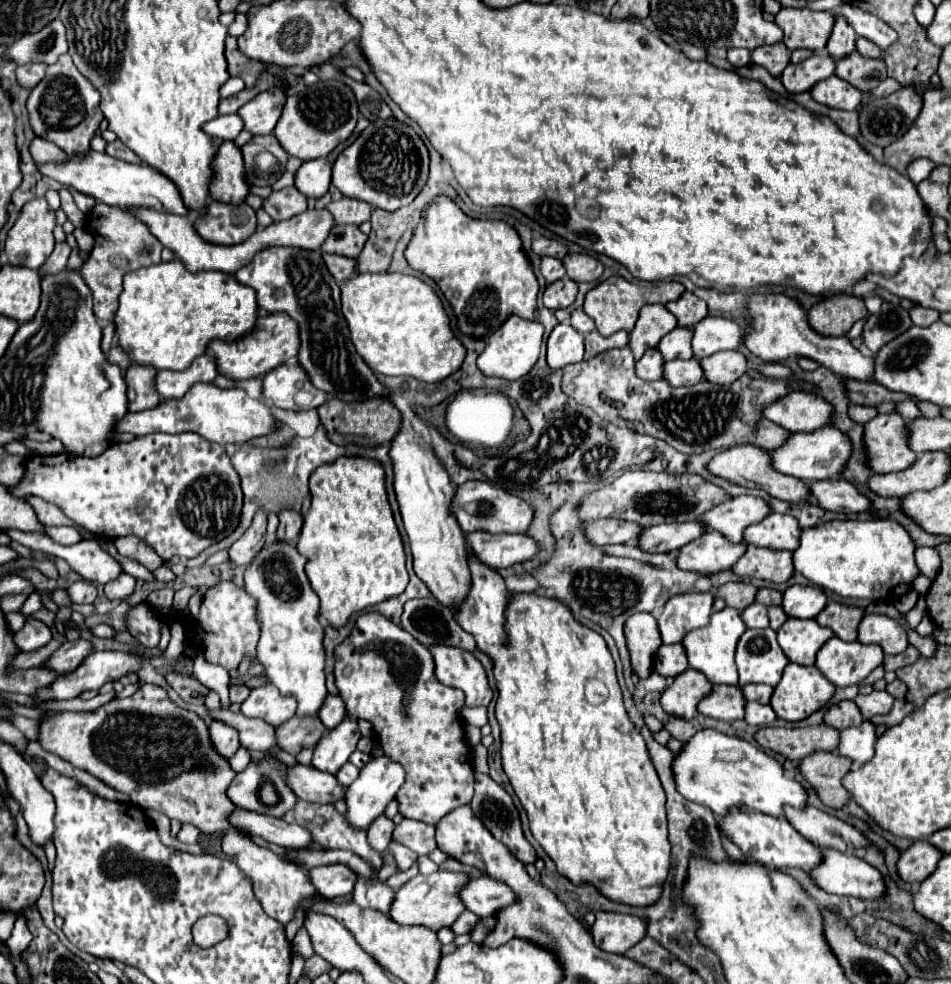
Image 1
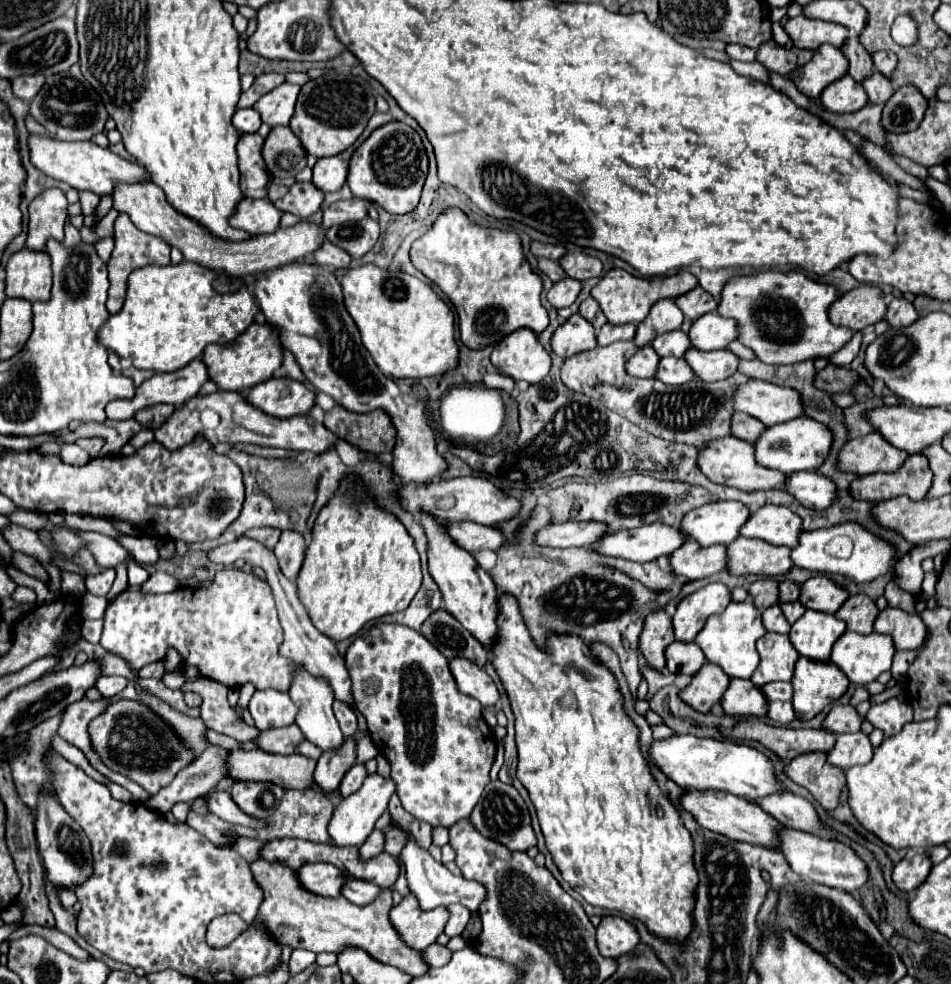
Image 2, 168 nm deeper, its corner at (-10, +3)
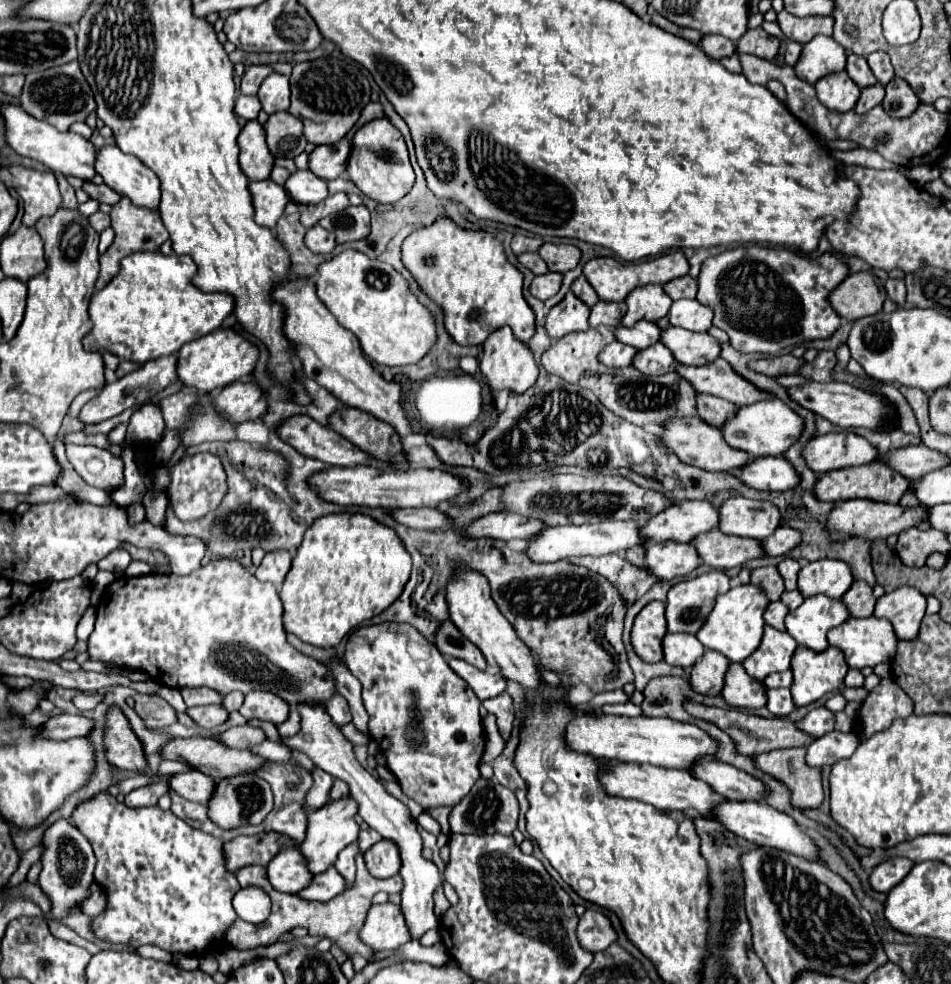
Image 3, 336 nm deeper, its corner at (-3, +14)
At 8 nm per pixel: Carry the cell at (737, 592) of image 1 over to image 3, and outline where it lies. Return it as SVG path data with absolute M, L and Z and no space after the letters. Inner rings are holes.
M761 567L761 569L751 571L751 583L757 585L759 589L763 589L763 593L767 595L769 601L777 601L785 589L777 567Z

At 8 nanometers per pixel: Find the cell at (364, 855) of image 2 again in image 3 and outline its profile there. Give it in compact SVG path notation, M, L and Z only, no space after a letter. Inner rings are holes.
M353 841L351 845L347 845L347 849L343 849L343 853L339 853L335 861L335 869L343 873L343 877L347 877L347 887L351 887L355 879L355 857L357 855L359 855L359 843Z

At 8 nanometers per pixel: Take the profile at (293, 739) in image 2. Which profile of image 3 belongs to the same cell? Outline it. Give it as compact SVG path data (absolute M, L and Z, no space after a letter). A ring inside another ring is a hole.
M249 723L229 727L221 737L221 741L227 747L235 747L235 749L249 749L249 747L261 745L265 739L267 739L265 731L261 727L253 727Z

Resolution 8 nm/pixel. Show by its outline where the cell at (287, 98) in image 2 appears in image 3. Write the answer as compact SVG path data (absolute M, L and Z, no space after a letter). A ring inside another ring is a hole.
M271 73L259 87L257 97L263 105L263 111L269 115L275 111L289 109L289 77Z

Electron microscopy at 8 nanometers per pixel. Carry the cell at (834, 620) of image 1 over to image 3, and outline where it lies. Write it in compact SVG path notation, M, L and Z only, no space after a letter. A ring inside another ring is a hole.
M855 581L851 589L841 597L841 601L847 605L851 617L871 617L873 615L873 607L875 607L873 589L863 581Z

